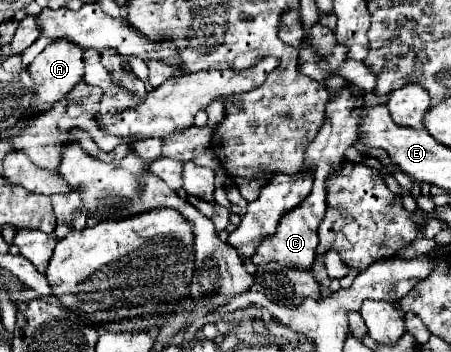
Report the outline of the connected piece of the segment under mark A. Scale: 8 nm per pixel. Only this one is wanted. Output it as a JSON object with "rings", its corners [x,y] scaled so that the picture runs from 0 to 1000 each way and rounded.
{"rings":[[[124,111],[120,122],[111,122],[111,134],[102,134],[102,145],[93,145],[67,179],[62,196],[67,196],[67,213],[71,213],[75,236],[80,236],[80,281],[71,287],[71,304],[62,310],[62,321],[111,310],[120,287],[137,281],[146,264],[160,259],[160,247],[186,213],[186,168],[182,168],[182,156],[186,156],[186,145],[169,122],[155,122],[151,111]]]}

